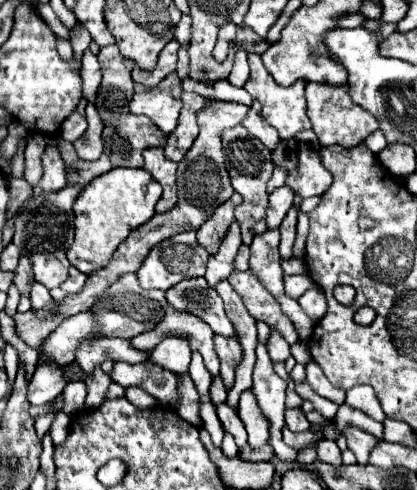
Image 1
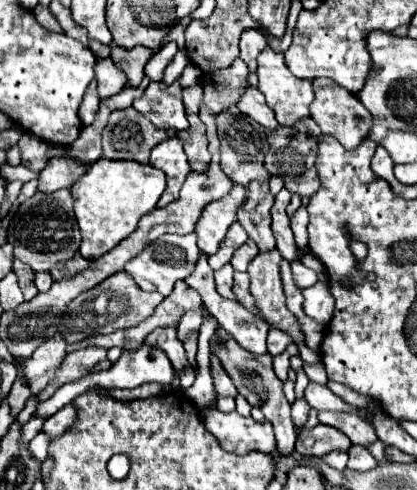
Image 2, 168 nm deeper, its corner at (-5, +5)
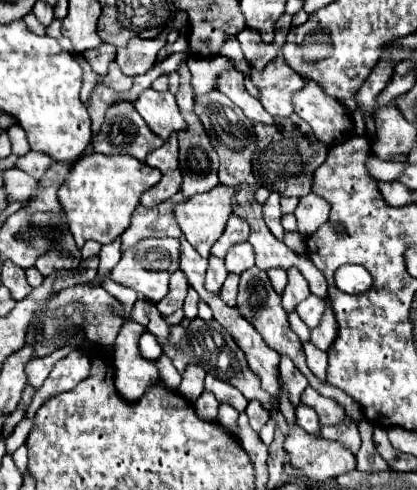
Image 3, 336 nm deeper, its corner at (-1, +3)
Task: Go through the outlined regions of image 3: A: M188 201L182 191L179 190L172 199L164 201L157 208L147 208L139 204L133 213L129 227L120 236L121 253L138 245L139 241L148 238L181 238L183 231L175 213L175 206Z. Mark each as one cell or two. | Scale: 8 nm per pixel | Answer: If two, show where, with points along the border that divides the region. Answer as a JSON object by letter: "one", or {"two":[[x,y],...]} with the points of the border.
{"A":"one"}

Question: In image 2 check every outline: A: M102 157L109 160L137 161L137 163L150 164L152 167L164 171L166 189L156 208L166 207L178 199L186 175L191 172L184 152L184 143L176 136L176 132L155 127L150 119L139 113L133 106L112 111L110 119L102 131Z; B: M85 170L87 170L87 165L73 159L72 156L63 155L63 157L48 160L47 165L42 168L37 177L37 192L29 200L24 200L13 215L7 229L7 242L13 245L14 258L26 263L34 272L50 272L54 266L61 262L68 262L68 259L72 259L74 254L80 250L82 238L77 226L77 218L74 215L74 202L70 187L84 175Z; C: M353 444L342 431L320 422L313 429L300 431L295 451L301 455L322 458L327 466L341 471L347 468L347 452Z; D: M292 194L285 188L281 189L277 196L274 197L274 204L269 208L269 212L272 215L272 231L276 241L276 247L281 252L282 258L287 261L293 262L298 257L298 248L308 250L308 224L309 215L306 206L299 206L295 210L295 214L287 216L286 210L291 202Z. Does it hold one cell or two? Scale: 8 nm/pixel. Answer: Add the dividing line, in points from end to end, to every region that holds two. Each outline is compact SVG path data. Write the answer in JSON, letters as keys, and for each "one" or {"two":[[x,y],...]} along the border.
{"A":{"two":[[175,136],[159,142],[150,151],[150,163]]},"B":{"two":[[69,188],[61,187],[48,193],[37,192]]},"C":{"two":[[346,452],[343,450],[331,450],[322,457]]},"D":{"two":[[290,218],[289,226],[298,247]]}}

